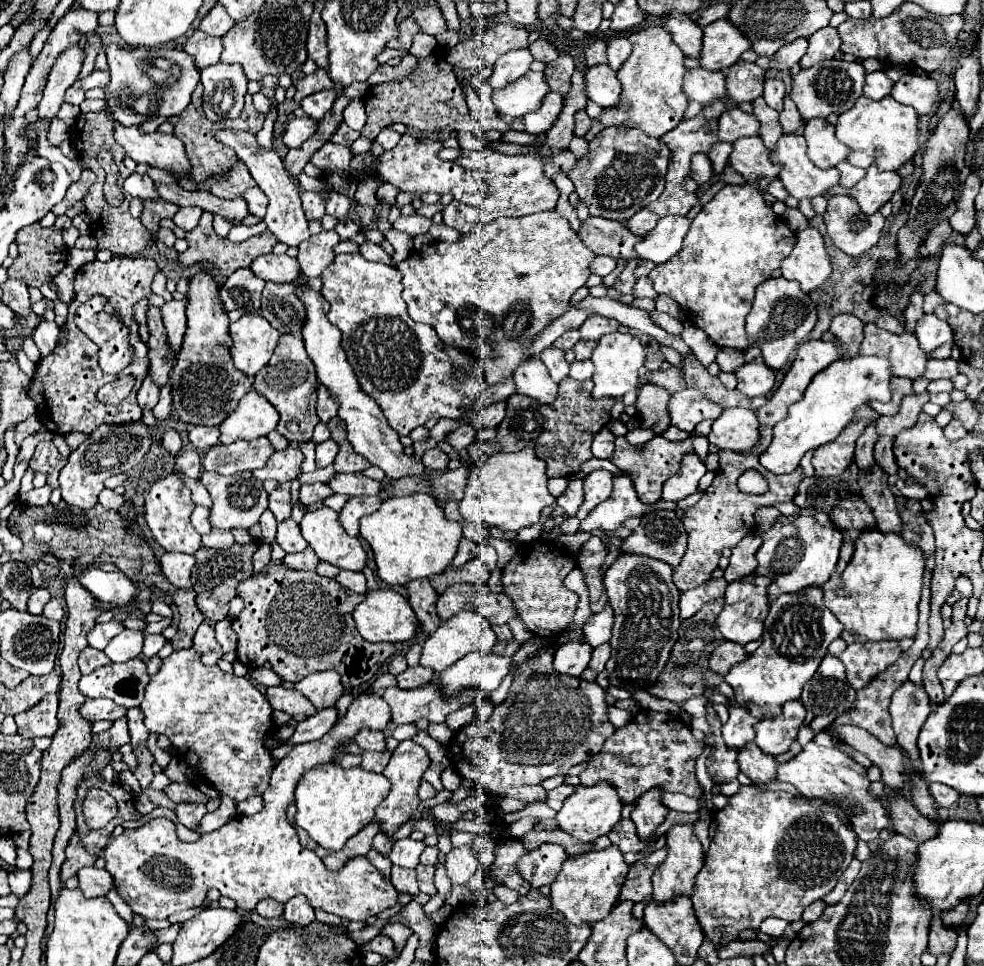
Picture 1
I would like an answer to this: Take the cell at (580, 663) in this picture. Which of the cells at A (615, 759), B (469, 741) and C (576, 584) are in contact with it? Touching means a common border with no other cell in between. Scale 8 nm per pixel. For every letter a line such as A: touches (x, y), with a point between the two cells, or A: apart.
A: apart
B: touches (556, 671)
C: apart

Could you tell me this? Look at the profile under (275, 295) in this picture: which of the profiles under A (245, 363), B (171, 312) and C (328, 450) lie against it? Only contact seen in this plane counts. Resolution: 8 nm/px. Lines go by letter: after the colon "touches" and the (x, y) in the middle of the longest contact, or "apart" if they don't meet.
A: touches (269, 322)
B: apart
C: apart

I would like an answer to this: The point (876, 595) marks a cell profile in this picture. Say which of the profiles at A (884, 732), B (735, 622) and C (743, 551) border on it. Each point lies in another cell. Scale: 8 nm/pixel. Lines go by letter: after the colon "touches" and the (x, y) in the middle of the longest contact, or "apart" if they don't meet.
A: touches (920, 598)
B: apart
C: apart

